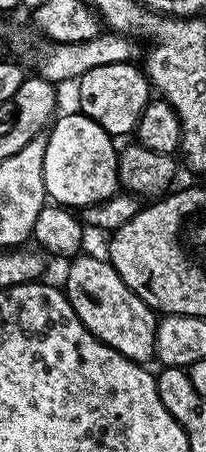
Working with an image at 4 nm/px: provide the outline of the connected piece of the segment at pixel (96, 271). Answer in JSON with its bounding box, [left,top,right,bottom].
[64,256,158,362]

